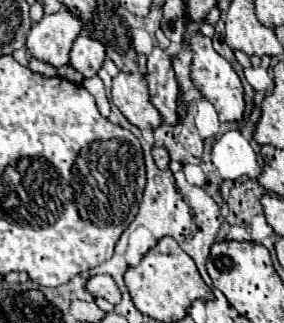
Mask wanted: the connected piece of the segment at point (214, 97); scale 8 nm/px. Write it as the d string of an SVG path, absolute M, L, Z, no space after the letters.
M201 33L193 37L191 49L193 49L191 79L193 79L195 87L203 93L203 97L207 97L215 105L215 109L219 113L219 121L239 121L243 117L245 101L243 101L243 85L241 85L237 73L233 71L233 67L211 47L211 39Z

